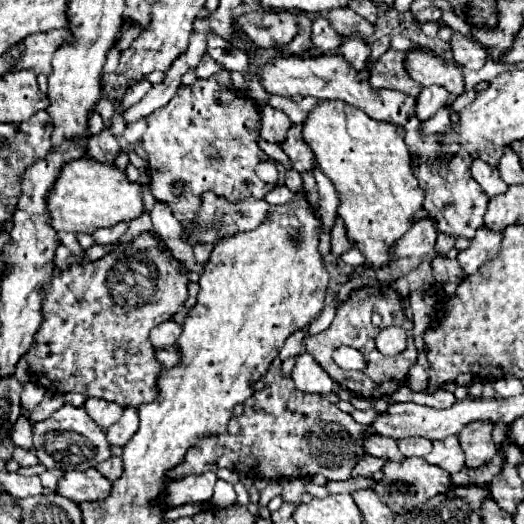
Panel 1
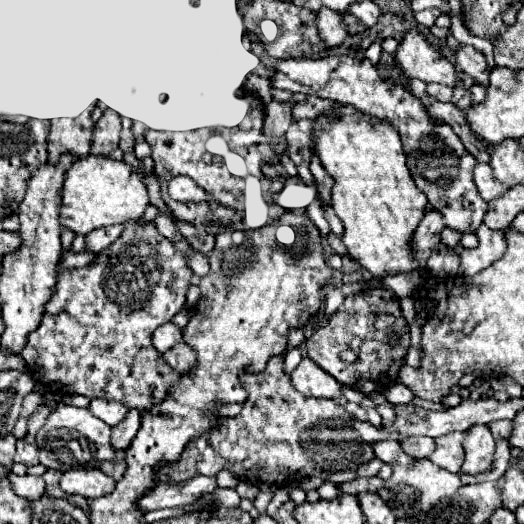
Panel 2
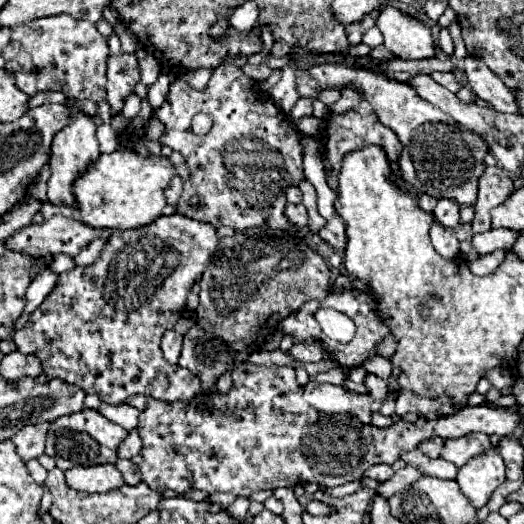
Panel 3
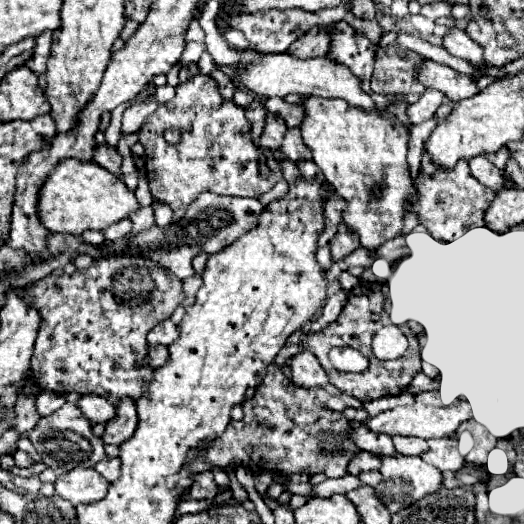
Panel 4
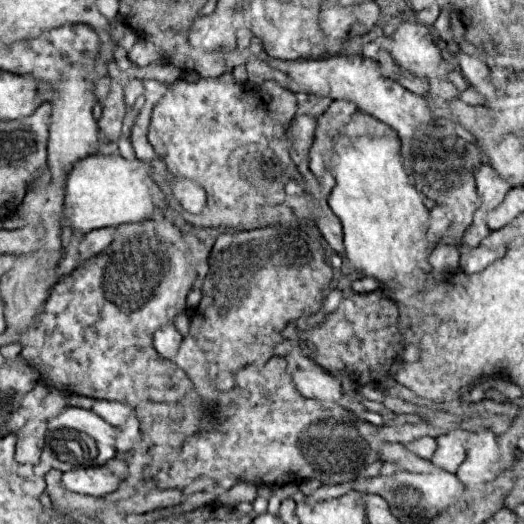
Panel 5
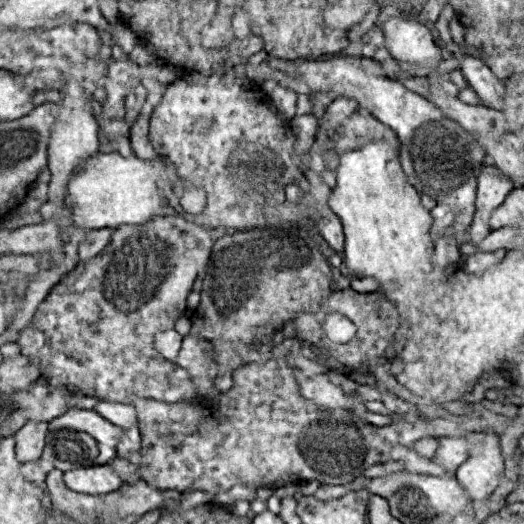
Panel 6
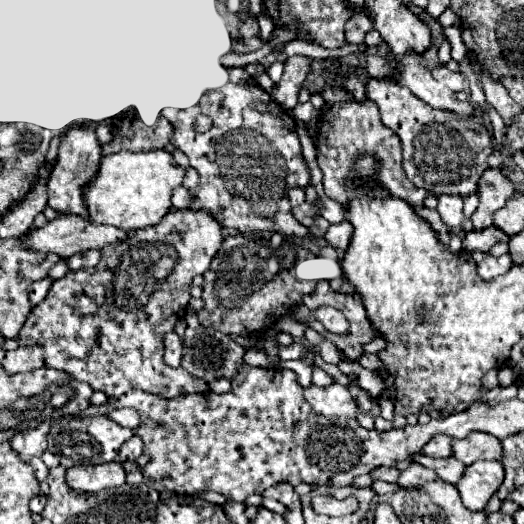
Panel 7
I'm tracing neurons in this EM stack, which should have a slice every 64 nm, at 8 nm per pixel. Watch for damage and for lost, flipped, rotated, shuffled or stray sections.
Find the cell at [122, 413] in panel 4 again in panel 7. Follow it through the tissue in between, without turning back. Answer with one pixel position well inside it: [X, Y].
[132, 449]

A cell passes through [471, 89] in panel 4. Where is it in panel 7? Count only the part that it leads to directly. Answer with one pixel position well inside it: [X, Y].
[401, 30]

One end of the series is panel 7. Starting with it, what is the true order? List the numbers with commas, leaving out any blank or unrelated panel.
7, 3, 6, 5, 2, 1, 4

